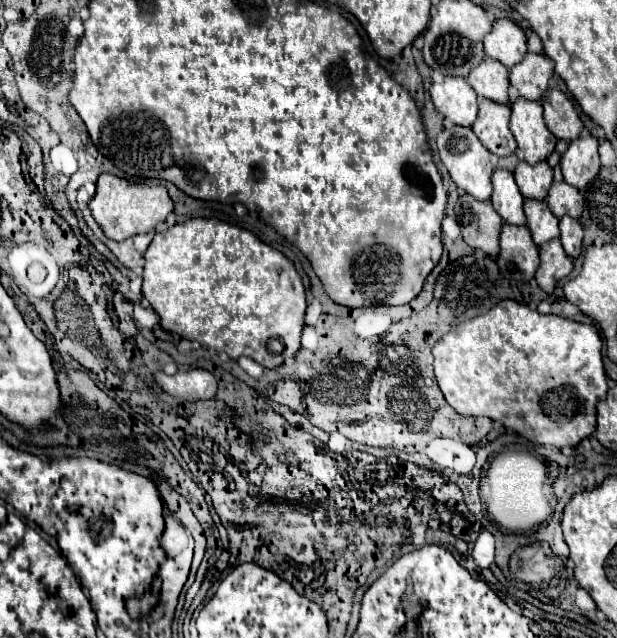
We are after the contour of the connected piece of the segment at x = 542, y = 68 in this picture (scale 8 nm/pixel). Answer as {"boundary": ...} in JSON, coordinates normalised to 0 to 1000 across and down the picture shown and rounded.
{"boundary":[[[853,85],[843,100],[827,107],[827,132],[853,157],[875,160],[882,144],[891,138],[891,122],[898,116],[898,100],[888,88]]]}

